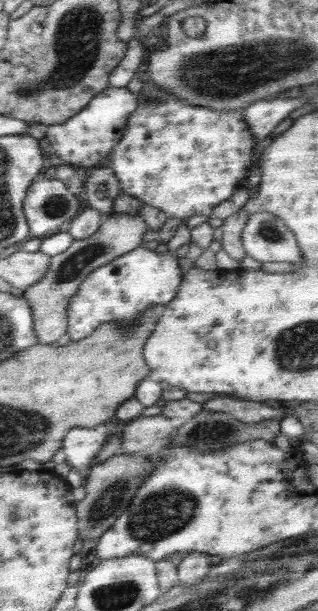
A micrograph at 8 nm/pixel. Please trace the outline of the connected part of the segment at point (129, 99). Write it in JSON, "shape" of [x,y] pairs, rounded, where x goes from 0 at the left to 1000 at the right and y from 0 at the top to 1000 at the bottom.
{"shape":[[[336,142],[318,149],[252,183],[223,195],[186,203],[135,208],[151,239],[179,252],[179,265],[198,262],[236,277],[289,278],[311,272],[311,265],[352,252],[358,239],[387,226],[399,195],[434,175],[447,155],[412,152],[399,142]]]}

